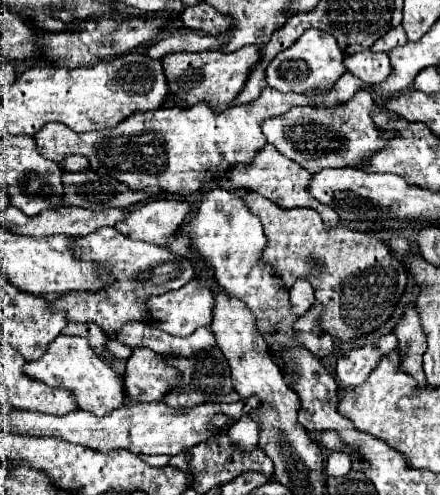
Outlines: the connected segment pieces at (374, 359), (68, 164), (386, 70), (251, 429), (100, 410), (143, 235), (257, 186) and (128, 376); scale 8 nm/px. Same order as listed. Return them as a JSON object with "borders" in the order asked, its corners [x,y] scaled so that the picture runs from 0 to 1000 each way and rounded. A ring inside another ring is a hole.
{"borders":[[[[893,673],[866,677],[848,697],[802,705],[766,725],[766,758],[775,786],[802,786],[830,774],[830,762],[857,741],[861,725],[902,701],[902,681]]],[[[152,317],[139,329],[143,345],[189,345],[189,341],[198,341],[198,333],[202,333],[198,317]]],[[[839,99],[825,107],[789,111],[784,131],[807,156],[825,160],[825,168],[834,168],[834,172],[852,172],[852,168],[870,164],[870,156],[889,152],[884,111],[880,107],[852,107]]],[[[561,838],[548,842],[520,871],[516,871],[520,887],[539,895],[539,903],[548,903],[552,911],[570,911],[589,899],[589,863],[584,855]]],[[[134,677],[116,689],[102,717],[89,729],[57,733],[57,758],[70,766],[84,766],[111,782],[139,782],[166,794],[175,810],[175,826],[207,830],[216,838],[243,838],[261,826],[270,826],[284,810],[280,798],[280,774],[266,762],[266,754],[252,745],[248,733],[239,733],[202,697],[193,681],[152,681]]],[[[357,402],[298,426],[284,446],[266,451],[261,463],[298,483],[375,495],[380,479],[411,455],[430,434],[434,410],[402,402]]],[[[611,289],[575,317],[570,329],[561,329],[561,333],[534,333],[525,341],[525,358],[520,362],[530,366],[530,374],[539,374],[548,382],[593,390],[598,398],[616,402],[620,410],[630,410],[643,422],[661,422],[661,418],[702,418],[702,422],[716,422],[730,434],[730,442],[734,442],[734,451],[739,451],[743,463],[757,463],[770,451],[770,434],[761,430],[761,422],[752,422],[752,418],[725,410],[725,406],[716,406],[716,398],[707,398],[707,390],[698,386],[698,374],[707,366],[707,349],[698,349],[670,325],[657,325],[652,317],[643,317]]],[[[325,701],[302,705],[284,754],[284,786],[298,810],[366,810],[393,774],[407,774],[407,749],[380,737],[361,713]]]]}

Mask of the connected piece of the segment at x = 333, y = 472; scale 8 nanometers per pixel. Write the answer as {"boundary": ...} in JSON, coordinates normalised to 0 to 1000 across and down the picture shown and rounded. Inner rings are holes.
{"boundary":[[[761,911],[748,919],[743,927],[743,960],[748,964],[775,964],[775,960],[789,960],[798,952],[798,923],[780,911]]]}

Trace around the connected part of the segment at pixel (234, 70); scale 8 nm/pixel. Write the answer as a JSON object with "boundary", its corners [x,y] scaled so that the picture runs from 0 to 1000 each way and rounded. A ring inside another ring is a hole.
{"boundary":[[[561,91],[534,107],[502,107],[502,103],[470,103],[470,107],[389,107],[366,119],[370,143],[389,180],[389,196],[411,204],[420,216],[448,208],[484,212],[489,228],[502,228],[520,216],[534,192],[552,180],[570,135],[589,123],[589,95]]]}

